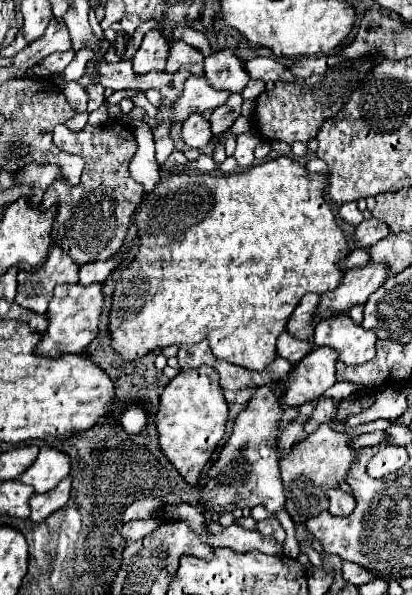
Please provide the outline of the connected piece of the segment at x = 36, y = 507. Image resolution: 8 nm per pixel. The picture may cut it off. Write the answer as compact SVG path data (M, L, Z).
M69 475L55 489L51 489L47 493L43 493L43 495L33 493L33 497L29 501L31 519L33 521L43 521L47 515L61 509L69 501L69 493L71 493L71 477Z

